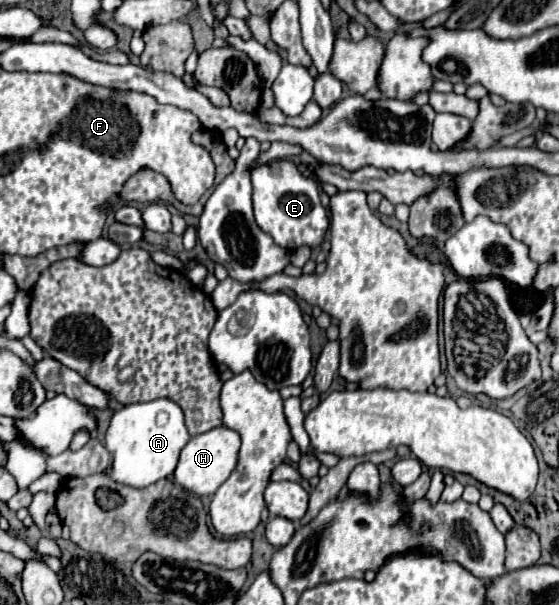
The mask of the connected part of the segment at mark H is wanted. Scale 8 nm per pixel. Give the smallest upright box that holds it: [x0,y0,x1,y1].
[173,427,241,497]

